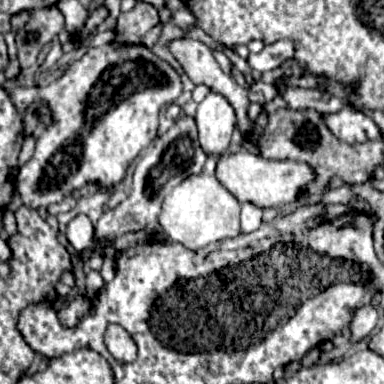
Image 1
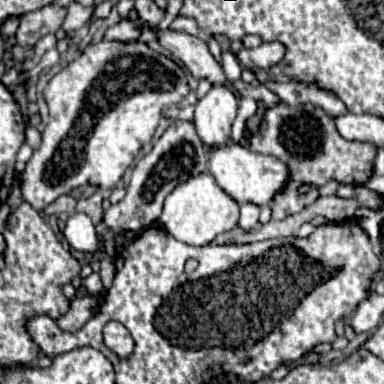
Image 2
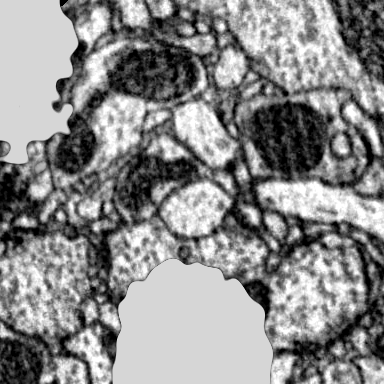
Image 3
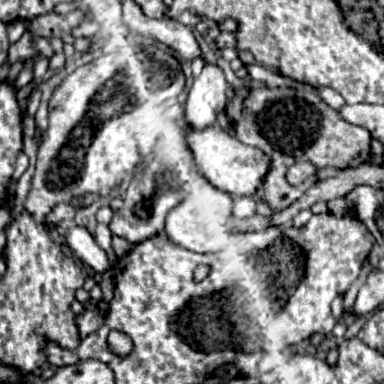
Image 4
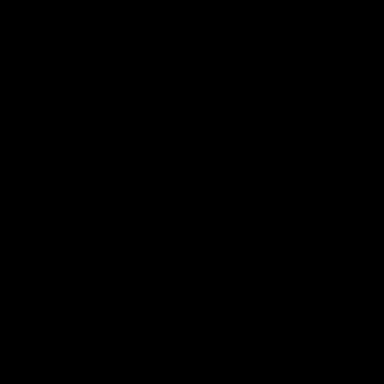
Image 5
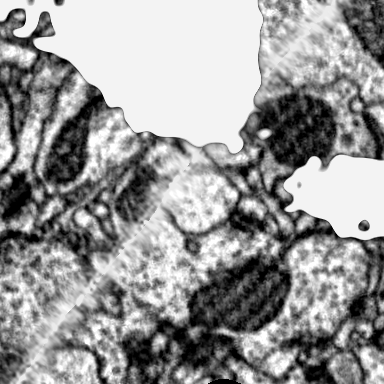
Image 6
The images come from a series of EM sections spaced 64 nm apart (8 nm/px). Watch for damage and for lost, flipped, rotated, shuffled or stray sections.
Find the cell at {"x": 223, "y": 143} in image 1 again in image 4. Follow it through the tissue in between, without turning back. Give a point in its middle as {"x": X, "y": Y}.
{"x": 208, "y": 94}

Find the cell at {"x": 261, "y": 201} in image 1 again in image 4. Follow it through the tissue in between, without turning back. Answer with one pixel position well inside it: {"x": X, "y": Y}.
{"x": 239, "y": 170}

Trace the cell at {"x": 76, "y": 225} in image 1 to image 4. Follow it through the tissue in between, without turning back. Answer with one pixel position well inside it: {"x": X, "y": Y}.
{"x": 81, "y": 241}

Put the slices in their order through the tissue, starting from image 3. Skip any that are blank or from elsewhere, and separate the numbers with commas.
3, 6, 4, 2, 1

